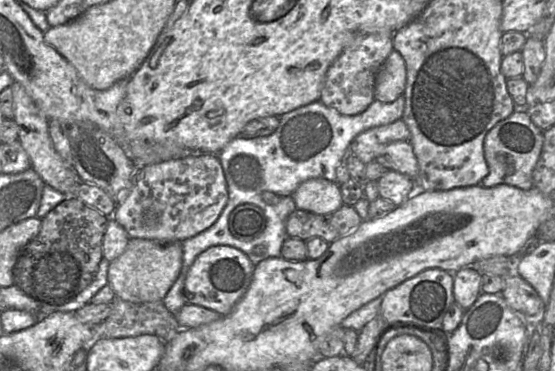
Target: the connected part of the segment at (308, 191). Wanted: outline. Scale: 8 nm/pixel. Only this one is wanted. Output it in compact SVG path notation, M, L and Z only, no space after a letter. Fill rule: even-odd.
M323 178L304 181L291 197L298 210L317 215L332 213L343 205L339 184Z

